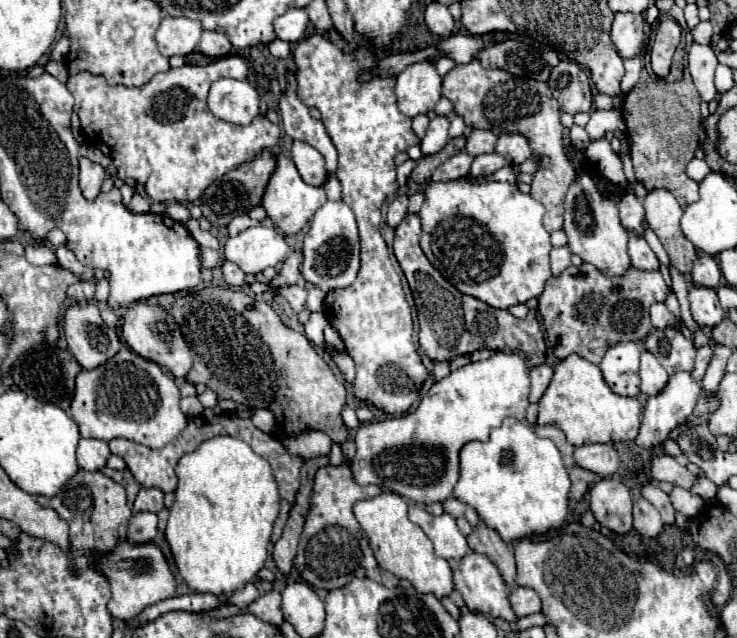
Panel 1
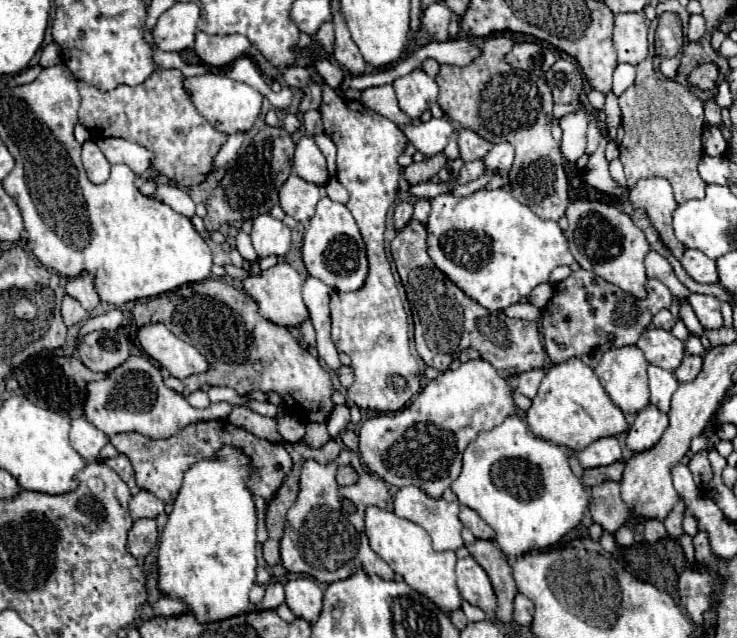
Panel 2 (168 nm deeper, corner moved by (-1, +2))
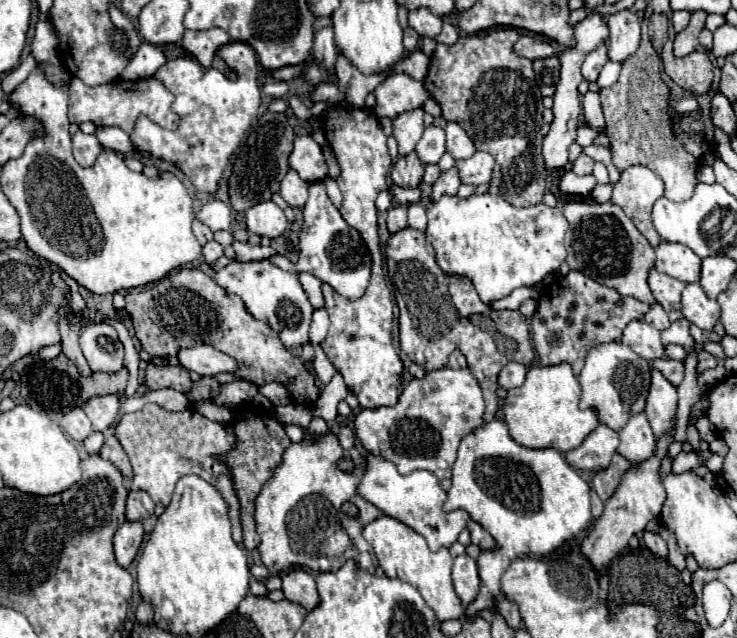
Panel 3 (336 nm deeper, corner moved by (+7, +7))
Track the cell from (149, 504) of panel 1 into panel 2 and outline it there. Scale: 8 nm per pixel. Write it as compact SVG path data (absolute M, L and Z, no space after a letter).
M140 490L132 500L130 500L130 514L134 520L140 518L156 518L160 512L164 512L164 504L146 490Z

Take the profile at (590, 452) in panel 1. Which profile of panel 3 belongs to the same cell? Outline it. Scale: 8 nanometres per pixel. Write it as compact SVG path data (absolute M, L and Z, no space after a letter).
M600 423L584 441L580 447L566 453L566 461L584 471L600 471L610 465L612 455L618 447L618 433L612 431L608 425Z

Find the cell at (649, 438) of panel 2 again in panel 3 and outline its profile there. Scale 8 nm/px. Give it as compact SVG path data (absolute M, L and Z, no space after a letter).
M644 413L632 415L618 435L620 435L618 453L624 455L634 465L646 461L654 453L656 441L654 441L652 427Z

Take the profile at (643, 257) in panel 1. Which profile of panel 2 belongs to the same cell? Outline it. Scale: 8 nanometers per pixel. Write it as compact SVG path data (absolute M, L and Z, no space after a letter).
M650 252L650 254L648 254L648 260L646 260L646 272L648 272L650 278L660 280L660 282L672 292L672 296L678 298L678 302L688 300L690 290L676 278L676 274L674 274L670 262L668 262L664 256L660 256L658 252Z

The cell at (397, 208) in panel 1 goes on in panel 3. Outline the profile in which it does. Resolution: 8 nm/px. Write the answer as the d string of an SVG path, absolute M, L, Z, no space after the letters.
M392 205L388 209L388 231L396 233L400 229L408 227L406 223L406 207L404 205Z

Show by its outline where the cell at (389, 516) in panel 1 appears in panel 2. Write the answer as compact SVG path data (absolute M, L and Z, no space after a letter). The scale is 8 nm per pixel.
M370 506L366 510L366 536L370 540L370 548L396 574L400 574L410 588L430 598L446 614L460 610L462 596L456 586L456 554L454 552L436 554L432 550L432 540L424 528L396 516L394 512L384 512L376 506Z

